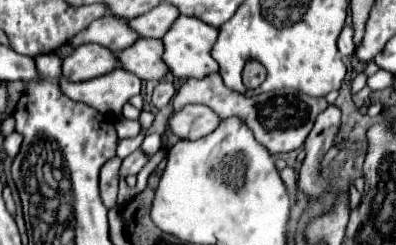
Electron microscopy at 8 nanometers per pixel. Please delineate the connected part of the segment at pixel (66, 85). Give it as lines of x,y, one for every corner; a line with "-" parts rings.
114,67
104,77
94,77
82,83
70,83
68,79
60,77
62,91
72,99
86,103
100,113
112,113
120,117
122,105
140,93
142,81
134,77
130,71
124,71
122,67

